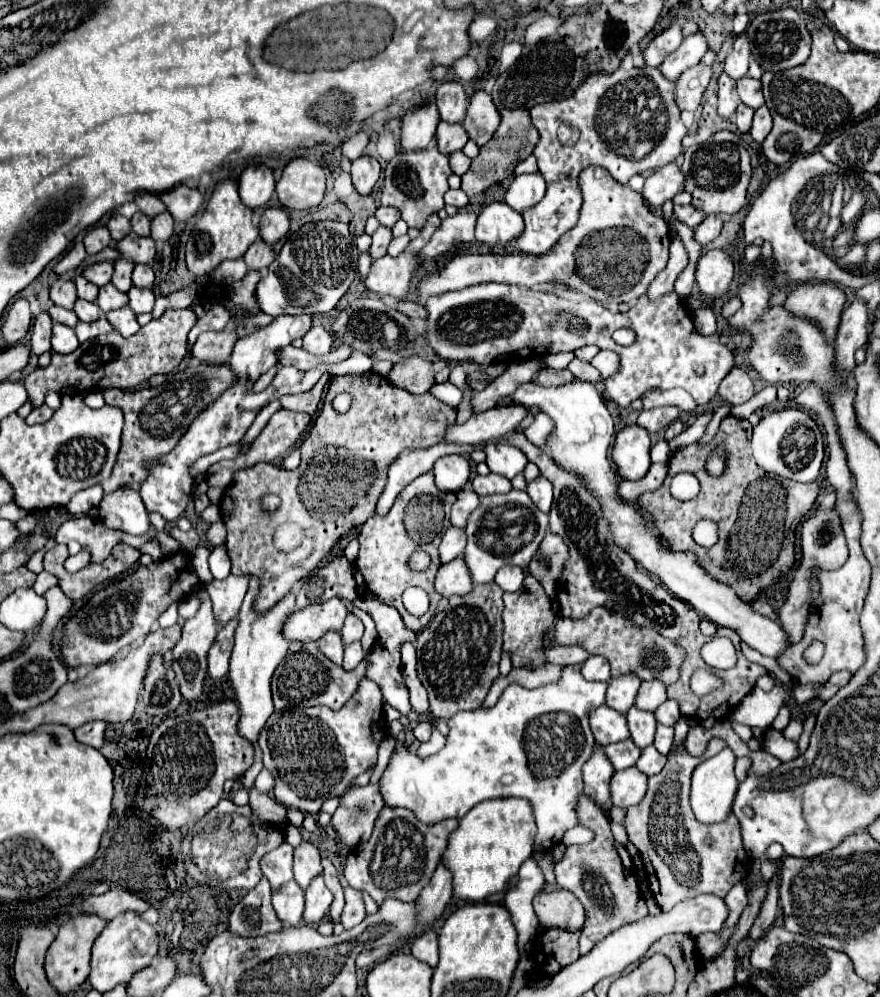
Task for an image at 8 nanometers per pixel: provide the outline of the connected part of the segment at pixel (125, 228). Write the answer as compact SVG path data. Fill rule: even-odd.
M114 213L108 221L108 229L110 229L110 235L112 235L112 241L118 243L122 241L128 233L130 233L130 219L126 219L124 215L120 213Z

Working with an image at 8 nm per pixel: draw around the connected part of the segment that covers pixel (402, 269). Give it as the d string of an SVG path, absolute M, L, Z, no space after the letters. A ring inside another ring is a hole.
M434 213L434 215L430 215L430 221L426 221L420 235L414 241L410 241L408 247L398 257L384 255L382 259L374 261L370 275L364 281L368 291L404 301L406 295L410 293L410 277L422 265L422 259L418 257L420 249L430 241L430 237L438 229L438 225L440 225L440 219Z

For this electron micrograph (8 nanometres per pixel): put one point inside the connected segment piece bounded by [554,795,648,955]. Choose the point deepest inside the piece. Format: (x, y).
(593, 872)

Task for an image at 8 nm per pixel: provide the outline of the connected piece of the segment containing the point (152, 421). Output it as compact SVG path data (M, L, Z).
M188 365L186 369L166 375L166 381L158 387L124 391L124 389L102 389L104 401L116 405L124 413L124 433L118 461L114 465L112 477L102 481L104 493L112 493L126 483L142 483L146 479L146 463L158 459L174 449L180 437L186 433L198 411L202 411L210 401L216 401L224 389L234 383L234 373L228 365Z

